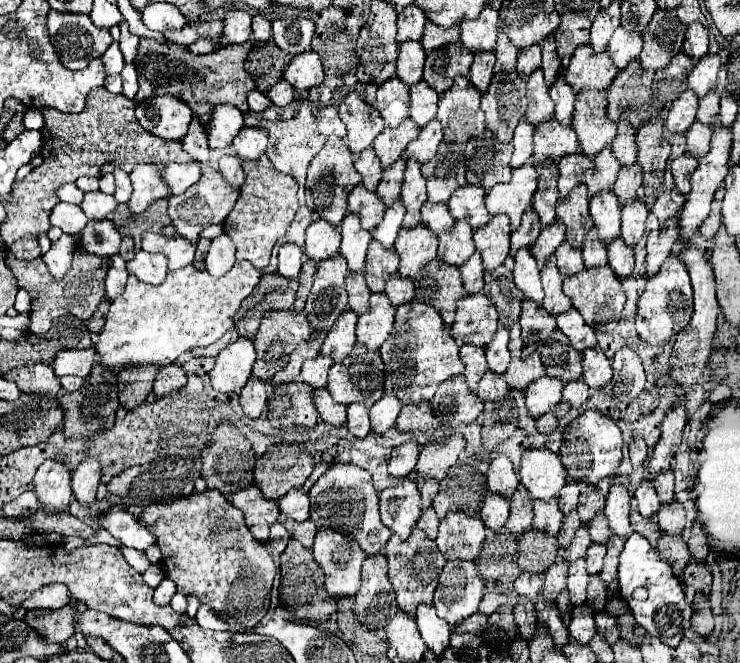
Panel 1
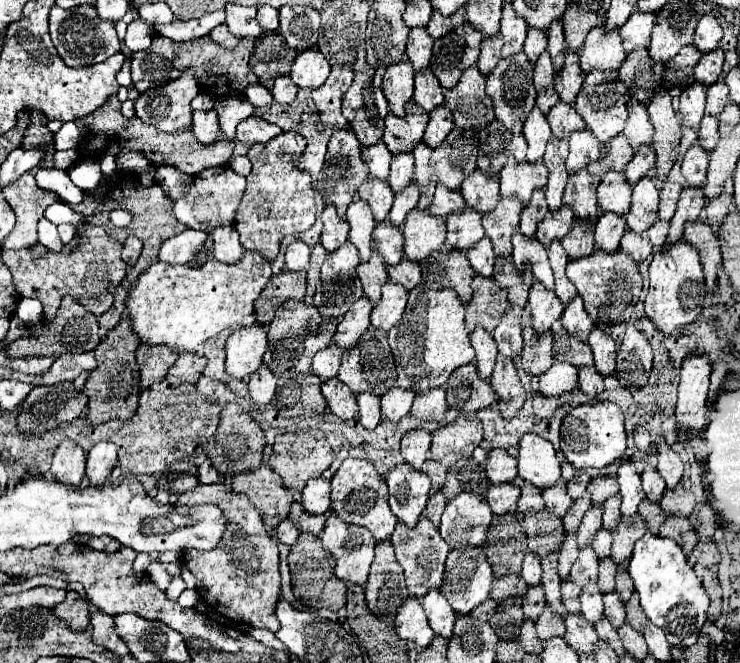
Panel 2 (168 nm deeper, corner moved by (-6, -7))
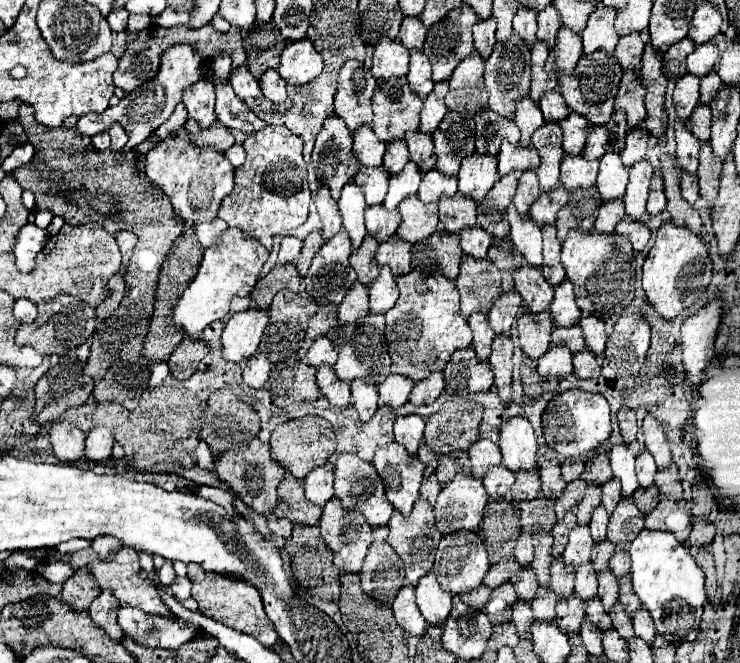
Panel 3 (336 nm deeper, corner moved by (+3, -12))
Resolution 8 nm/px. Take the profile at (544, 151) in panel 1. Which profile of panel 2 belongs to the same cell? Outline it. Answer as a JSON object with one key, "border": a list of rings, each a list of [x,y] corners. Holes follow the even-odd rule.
{"border":[[[560,101],[550,109],[546,119],[552,127],[552,135],[556,135],[560,139],[568,137],[572,131],[580,131],[580,129],[586,127],[584,119],[576,113],[576,109],[572,105],[560,103]]]}

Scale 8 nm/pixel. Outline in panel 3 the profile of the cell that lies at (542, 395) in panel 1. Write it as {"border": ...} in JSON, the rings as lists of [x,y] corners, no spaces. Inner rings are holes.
{"border":[[[549,348],[547,354],[537,360],[537,372],[543,380],[547,378],[567,378],[573,374],[573,364],[571,364],[571,352],[567,348]]]}

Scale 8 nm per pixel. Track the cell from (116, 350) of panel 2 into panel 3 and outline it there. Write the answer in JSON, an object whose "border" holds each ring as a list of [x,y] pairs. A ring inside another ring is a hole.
{"border":[[[21,104],[17,118],[29,136],[29,142],[35,146],[35,156],[29,164],[13,172],[13,178],[25,188],[31,190],[37,198],[37,208],[49,210],[61,216],[67,224],[85,224],[101,220],[103,226],[117,234],[121,230],[133,232],[139,242],[129,260],[125,272],[125,296],[115,310],[115,314],[99,324],[93,332],[89,360],[85,364],[85,376],[93,378],[93,400],[95,404],[115,402],[127,410],[135,410],[143,390],[149,380],[149,362],[141,356],[141,344],[149,328],[149,316],[153,314],[155,286],[161,264],[173,246],[175,238],[183,232],[183,224],[173,220],[173,208],[169,208],[167,196],[145,176],[145,156],[137,150],[129,150],[121,160],[113,150],[91,152],[87,150],[85,136],[77,136],[73,128],[45,128],[33,120],[33,108]],[[87,208],[107,208],[107,212],[121,212],[123,220],[115,222],[93,212],[87,218]]]}

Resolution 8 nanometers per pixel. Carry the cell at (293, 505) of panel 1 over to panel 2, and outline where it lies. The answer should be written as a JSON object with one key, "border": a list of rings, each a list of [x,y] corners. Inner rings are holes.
{"border":[[[324,477],[310,479],[302,491],[302,505],[312,515],[326,513],[330,509],[330,481]]]}

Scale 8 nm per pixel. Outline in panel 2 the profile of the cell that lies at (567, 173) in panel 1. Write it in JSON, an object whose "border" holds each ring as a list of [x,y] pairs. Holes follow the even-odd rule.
{"border":[[[588,129],[574,131],[568,137],[570,141],[570,155],[566,159],[566,167],[570,173],[576,173],[584,169],[590,161],[596,161],[600,157],[600,143],[590,135]]]}

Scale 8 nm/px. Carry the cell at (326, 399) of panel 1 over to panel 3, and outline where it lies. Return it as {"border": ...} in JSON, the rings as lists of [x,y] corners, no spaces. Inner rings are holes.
{"border":[[[319,368],[317,370],[317,384],[321,394],[329,400],[331,406],[335,408],[347,408],[351,402],[351,392],[349,384],[339,384],[333,368]]]}

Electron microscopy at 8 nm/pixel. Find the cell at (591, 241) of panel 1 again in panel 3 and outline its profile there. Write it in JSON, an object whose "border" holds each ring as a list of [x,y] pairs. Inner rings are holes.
{"border":[[[611,200],[609,204],[601,204],[599,208],[599,216],[595,220],[595,230],[597,232],[605,232],[611,234],[617,226],[617,222],[621,222],[625,218],[625,210],[623,210],[623,200]]]}

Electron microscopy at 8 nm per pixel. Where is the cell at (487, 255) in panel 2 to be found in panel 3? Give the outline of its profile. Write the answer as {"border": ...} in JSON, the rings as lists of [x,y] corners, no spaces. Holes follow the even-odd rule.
{"border":[[[475,226],[475,228],[467,228],[459,236],[461,236],[461,248],[467,256],[471,256],[475,260],[487,258],[487,250],[491,246],[491,236],[485,230]]]}

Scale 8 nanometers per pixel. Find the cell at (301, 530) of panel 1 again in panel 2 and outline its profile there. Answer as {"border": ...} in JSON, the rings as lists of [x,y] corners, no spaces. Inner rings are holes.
{"border":[[[294,501],[292,507],[290,507],[290,515],[288,519],[300,529],[300,531],[306,531],[306,533],[312,533],[312,535],[320,535],[322,529],[324,529],[324,523],[326,523],[326,515],[310,515],[300,501]]]}

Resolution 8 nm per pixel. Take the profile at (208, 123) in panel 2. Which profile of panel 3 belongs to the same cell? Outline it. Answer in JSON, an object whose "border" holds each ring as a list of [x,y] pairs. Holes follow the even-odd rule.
{"border":[[[199,80],[183,92],[183,104],[199,128],[209,128],[215,118],[215,86],[211,80]]]}

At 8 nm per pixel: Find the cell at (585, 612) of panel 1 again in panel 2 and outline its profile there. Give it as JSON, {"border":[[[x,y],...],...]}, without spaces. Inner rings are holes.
{"border":[[[588,583],[582,593],[580,593],[580,603],[582,603],[582,615],[590,621],[596,623],[602,617],[602,591],[596,583]]]}

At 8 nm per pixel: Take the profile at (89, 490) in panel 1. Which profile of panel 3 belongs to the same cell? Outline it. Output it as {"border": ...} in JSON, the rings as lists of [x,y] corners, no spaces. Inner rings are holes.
{"border":[[[95,428],[87,434],[85,440],[85,458],[91,466],[105,464],[111,458],[113,434],[107,428]]]}

